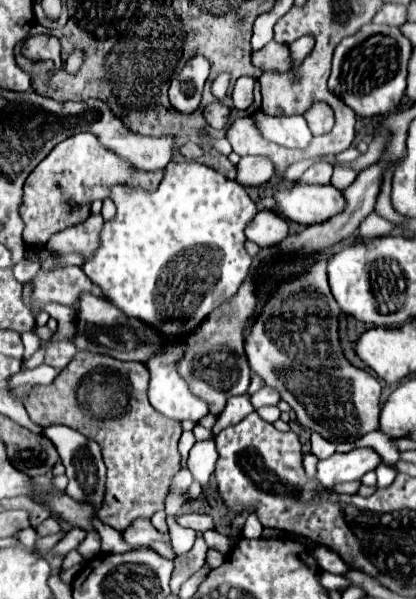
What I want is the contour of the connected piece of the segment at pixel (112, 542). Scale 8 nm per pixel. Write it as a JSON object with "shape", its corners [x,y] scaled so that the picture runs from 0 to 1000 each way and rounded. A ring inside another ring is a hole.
{"shape":[[[231,871],[226,875],[240,898],[245,898],[245,922],[279,922],[279,925],[293,925],[293,922],[313,922],[313,918],[327,918],[327,915],[346,915],[346,912],[313,912],[298,905],[293,891],[284,885],[274,885],[269,878],[260,875],[245,875],[245,871]]]}

